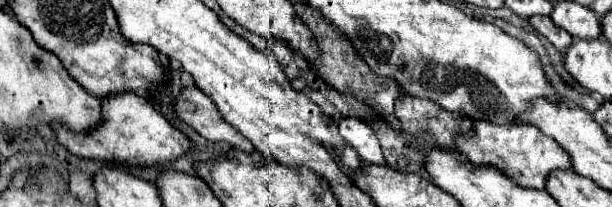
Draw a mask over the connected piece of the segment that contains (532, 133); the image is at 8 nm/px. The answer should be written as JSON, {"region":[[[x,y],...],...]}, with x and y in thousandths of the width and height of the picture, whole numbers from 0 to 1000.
{"region":[[[775,585],[775,662],[748,662],[745,691],[768,787],[810,807],[856,913],[889,923],[892,855],[905,816],[935,816],[931,749],[915,720],[915,700],[902,662],[892,662],[873,604],[807,604],[797,585]]]}

